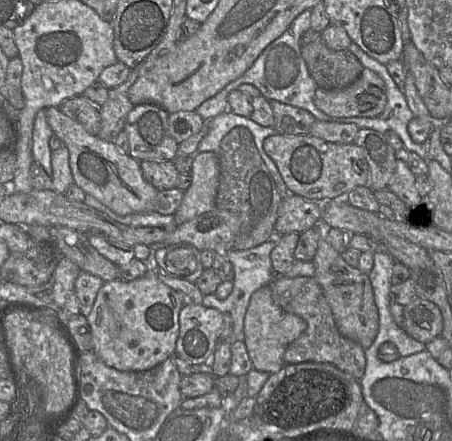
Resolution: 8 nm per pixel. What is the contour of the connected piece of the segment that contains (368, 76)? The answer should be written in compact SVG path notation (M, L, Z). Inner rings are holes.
M364 67L359 78L341 89L318 87L315 106L331 117L377 117L386 106L386 86L374 71Z

